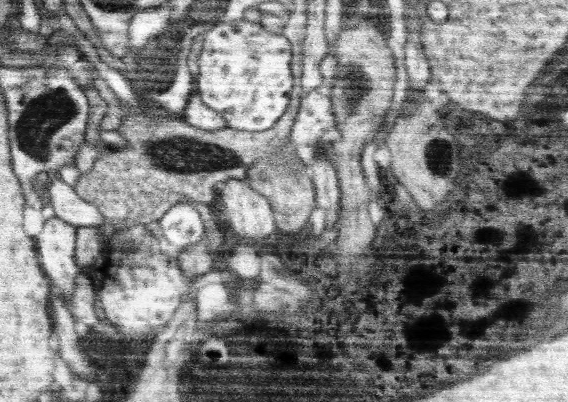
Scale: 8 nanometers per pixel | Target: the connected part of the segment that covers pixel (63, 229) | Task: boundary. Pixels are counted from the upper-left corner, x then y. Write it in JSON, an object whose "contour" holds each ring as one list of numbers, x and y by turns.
{"contour":[[56,216,45,221,42,232,35,237,41,264,67,305,75,294,77,274,82,272,75,263,76,234,76,226]]}

